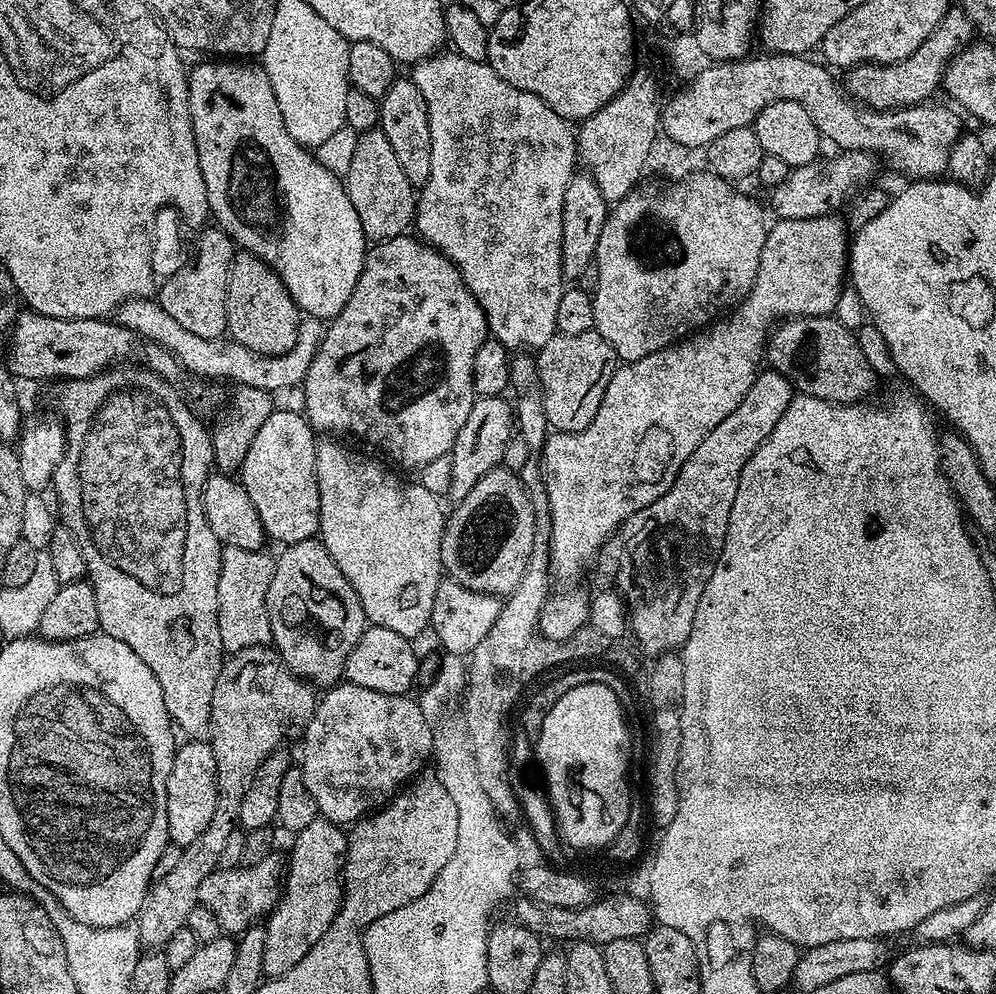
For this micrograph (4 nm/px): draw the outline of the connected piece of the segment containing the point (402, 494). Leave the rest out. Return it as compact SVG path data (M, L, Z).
M324 438L316 445L316 477L318 478L318 494L320 495L320 531L318 539L326 546L330 558L334 558L338 570L342 570L346 582L350 582L350 586L354 586L354 594L358 594L358 602L362 602L365 621L377 628L394 630L394 634L402 634L407 640L411 641L423 628L429 627L432 622L434 594L440 585L444 566L442 562L442 538L444 537L444 525L446 523L446 508L444 512L443 506L440 505L443 504L441 497L430 494L430 490L426 490L426 486L422 486L418 482L407 484L402 477L395 476L391 472L393 469L387 463L384 463L385 465L379 464L375 460L375 458L377 459L375 455L372 455L373 457L363 456L362 453L355 452L354 449L347 448L344 444L347 443L336 438Z

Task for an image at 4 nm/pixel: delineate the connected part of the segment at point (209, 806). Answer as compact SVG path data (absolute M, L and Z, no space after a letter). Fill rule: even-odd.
M190 740L186 746L176 750L174 762L170 766L170 778L166 778L166 826L168 839L180 848L190 846L214 815L216 805L216 767L214 766L214 750L208 740Z

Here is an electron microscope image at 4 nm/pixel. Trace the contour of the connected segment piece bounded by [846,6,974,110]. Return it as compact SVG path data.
M958 6L949 7L942 22L934 26L934 34L930 34L930 38L926 38L910 58L898 64L860 64L857 68L847 69L847 95L863 107L877 110L912 108L915 104L931 101L936 88L938 92L941 87L949 60L964 51L973 40L974 29L969 18Z

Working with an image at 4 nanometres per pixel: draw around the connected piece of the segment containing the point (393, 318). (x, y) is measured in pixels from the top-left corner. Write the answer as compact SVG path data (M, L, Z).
M412 234L373 243L367 249L362 274L358 278L358 286L354 286L354 294L350 294L350 302L346 302L346 306L342 306L340 313L332 317L330 323L325 327L324 337L318 346L318 354L314 354L314 362L310 362L310 370L302 385L302 391L304 391L303 415L308 417L308 423L317 433L335 434L340 438L357 436L358 439L373 444L377 448L377 450L375 449L377 453L385 452L389 456L387 459L393 465L401 464L402 467L413 468L413 470L425 468L427 464L434 462L434 458L442 458L451 453L454 438L458 438L458 430L462 430L462 426L466 423L474 399L472 390L474 354L478 354L478 348L482 346L484 340L489 339L489 336L488 323L482 306L464 287L464 280L460 277L456 265L451 264L437 248L430 247Z

